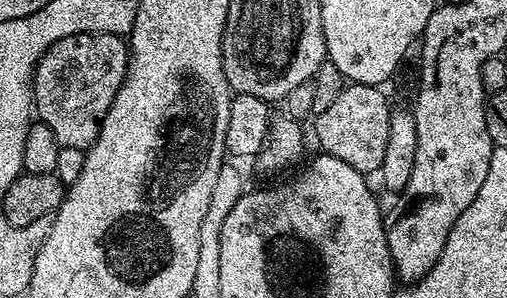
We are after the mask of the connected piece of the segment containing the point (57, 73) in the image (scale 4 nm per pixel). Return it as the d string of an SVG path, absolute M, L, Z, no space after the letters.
M76 33L67 35L41 56L33 72L33 104L40 124L55 131L55 139L61 147L88 150L99 135L101 120L107 115L115 95L125 78L129 66L128 44L116 33Z

